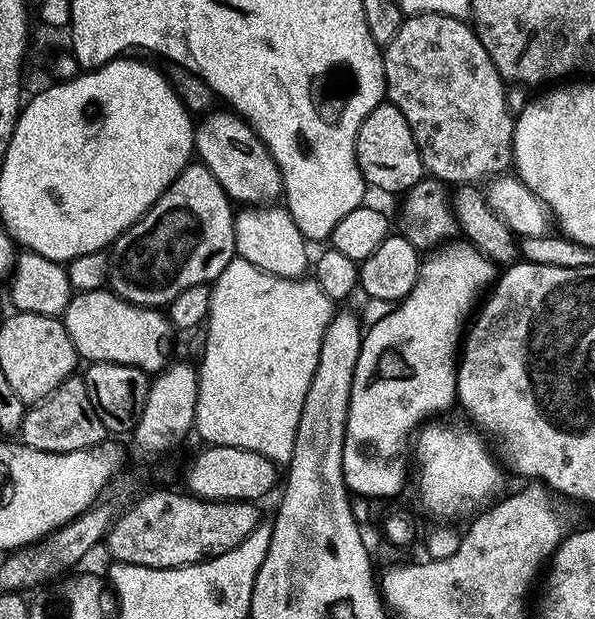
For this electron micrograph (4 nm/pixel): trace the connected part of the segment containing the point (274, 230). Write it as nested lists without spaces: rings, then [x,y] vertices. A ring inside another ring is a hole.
[[[264,204],[240,210],[243,211],[235,214],[235,252],[238,257],[279,278],[297,278],[306,271],[303,270],[306,266],[308,269],[308,243],[286,208],[279,204]]]

